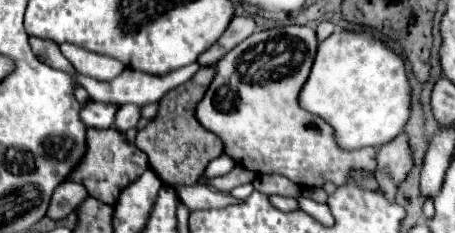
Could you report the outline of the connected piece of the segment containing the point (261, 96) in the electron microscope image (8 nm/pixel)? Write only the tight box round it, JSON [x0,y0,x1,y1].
[196,26,378,190]

